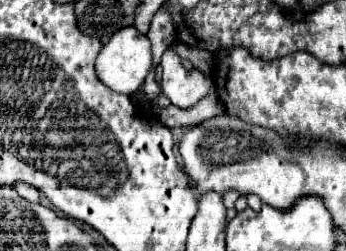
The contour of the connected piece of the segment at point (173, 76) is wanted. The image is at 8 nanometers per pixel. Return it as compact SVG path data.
M172 46L162 56L162 94L178 108L192 108L198 100L208 96L214 90L210 76L200 70L184 70L180 64L180 56L172 50Z

